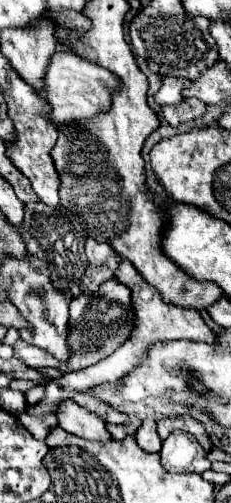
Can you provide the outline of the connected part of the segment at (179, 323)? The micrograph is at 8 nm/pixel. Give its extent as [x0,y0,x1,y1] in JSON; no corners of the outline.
[58,258,215,398]

